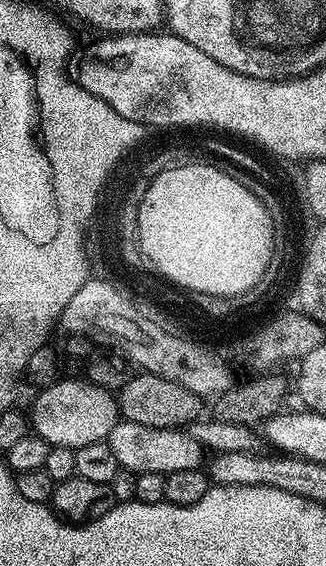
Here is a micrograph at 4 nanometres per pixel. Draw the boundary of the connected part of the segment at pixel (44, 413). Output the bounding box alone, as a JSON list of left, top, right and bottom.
[29,378,121,447]

